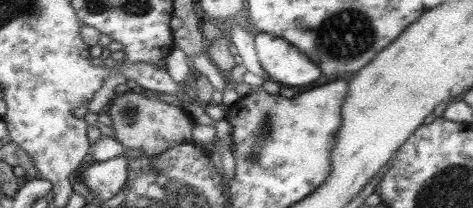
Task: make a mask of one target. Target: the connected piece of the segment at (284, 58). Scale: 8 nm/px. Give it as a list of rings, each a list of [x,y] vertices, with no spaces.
[[[255,31],[255,50],[268,77],[281,85],[302,87],[314,83],[322,75],[308,55],[283,37]]]

